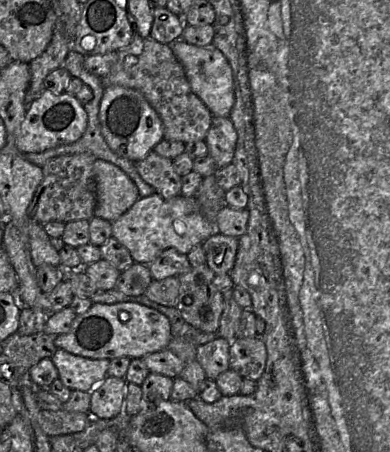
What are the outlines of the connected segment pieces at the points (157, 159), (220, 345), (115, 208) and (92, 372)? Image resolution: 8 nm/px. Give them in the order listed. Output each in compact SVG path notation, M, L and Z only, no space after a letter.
M151 151L145 158L134 161L141 178L163 198L181 194L182 176L174 169L173 160Z
M216 337L213 341L197 346L196 361L204 369L207 379L215 380L221 373L230 369L230 344L230 340Z
M96 159L94 173L97 186L94 217L113 222L138 200L138 188L121 168L105 160Z
M57 349L52 361L59 379L71 390L91 392L108 376L110 360L91 359Z

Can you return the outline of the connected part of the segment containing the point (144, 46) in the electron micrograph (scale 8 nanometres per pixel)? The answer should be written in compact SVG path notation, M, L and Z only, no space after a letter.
M146 38L116 52L115 64L109 73L101 78L104 87L115 85L139 91L160 117L163 124L163 139L183 143L205 141L213 115L193 92L184 67L170 45Z

